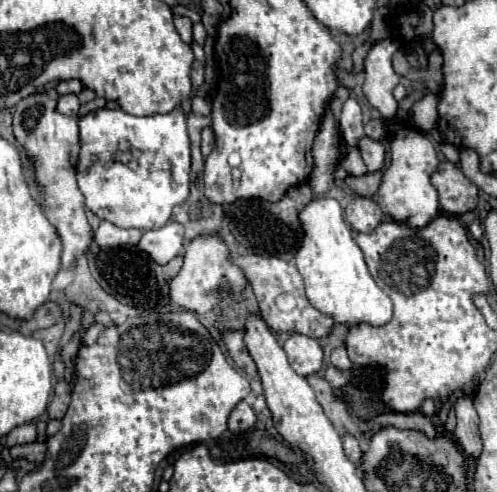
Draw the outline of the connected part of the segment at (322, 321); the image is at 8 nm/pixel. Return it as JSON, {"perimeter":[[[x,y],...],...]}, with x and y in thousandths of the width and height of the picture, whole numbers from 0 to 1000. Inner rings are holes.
{"perimeter":[[[477,512],[465,516],[465,533],[493,553],[501,577],[513,589],[525,642],[549,675],[602,675],[626,687],[650,687],[666,675],[670,650],[626,622],[626,614],[614,602],[606,557],[590,533],[573,533],[565,524],[533,524],[521,516],[489,520]]]}

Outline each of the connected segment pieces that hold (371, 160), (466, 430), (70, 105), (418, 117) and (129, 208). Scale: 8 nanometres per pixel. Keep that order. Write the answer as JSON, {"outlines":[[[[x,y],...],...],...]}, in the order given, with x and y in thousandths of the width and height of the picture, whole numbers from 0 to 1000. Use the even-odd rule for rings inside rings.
{"outlines":[[[[730,276],[730,280],[722,285],[718,301],[722,301],[722,309],[726,309],[726,317],[730,317],[730,329],[738,333],[742,350],[755,350],[755,346],[767,346],[767,341],[771,341],[775,301],[771,301],[759,285],[751,285],[751,280],[742,280],[742,276]]],[[[928,809],[915,821],[920,866],[911,878],[915,902],[948,931],[964,931],[968,923],[968,890],[964,890],[964,850],[952,829],[948,809]]],[[[135,191],[135,195],[123,195],[115,203],[115,228],[155,236],[155,224],[159,224],[159,203],[151,191]]],[[[859,187],[851,203],[831,215],[831,248],[851,264],[863,268],[879,252],[879,191]]],[[[203,220],[159,244],[159,268],[163,313],[153,366],[163,394],[171,398],[171,419],[195,439],[199,423],[207,423],[211,447],[227,455],[272,455],[272,463],[280,467],[296,463],[288,455],[304,455],[304,463],[324,463],[328,455],[336,455],[348,423],[372,411],[382,390],[384,305],[372,232],[352,220],[336,232],[268,236],[247,224]]]]}

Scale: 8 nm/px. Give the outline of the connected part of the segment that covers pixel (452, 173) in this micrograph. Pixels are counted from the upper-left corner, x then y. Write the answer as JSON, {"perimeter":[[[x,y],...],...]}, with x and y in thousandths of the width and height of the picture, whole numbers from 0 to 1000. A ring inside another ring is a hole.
{"perimeter":[[[899,325],[887,329],[879,350],[867,358],[867,370],[883,390],[883,423],[891,431],[956,427],[964,407],[964,386],[944,362],[932,358],[932,350],[915,333]]]}

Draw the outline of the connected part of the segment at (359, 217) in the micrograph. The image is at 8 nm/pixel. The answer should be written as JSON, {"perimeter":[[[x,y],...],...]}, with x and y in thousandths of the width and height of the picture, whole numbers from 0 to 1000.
{"perimeter":[[[718,398],[698,415],[694,443],[714,472],[742,472],[767,455],[771,431],[746,402]]]}

